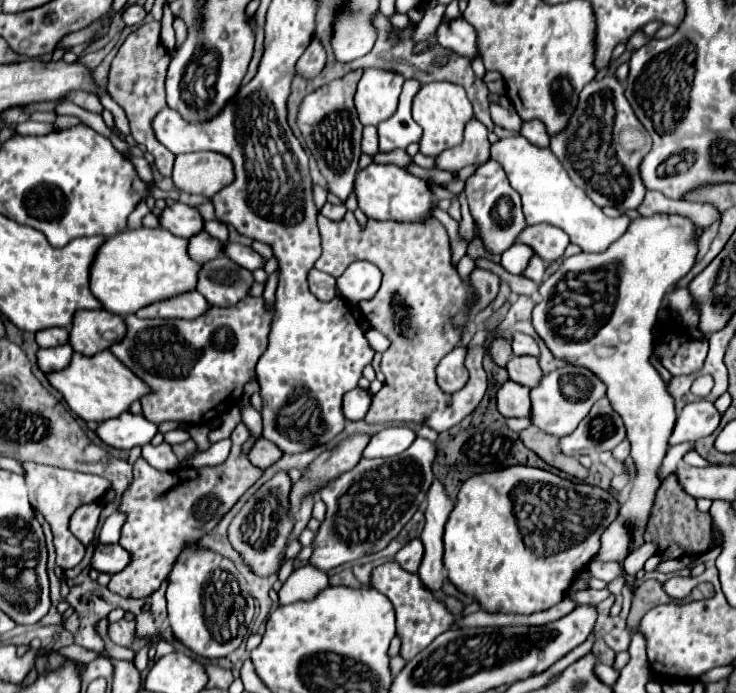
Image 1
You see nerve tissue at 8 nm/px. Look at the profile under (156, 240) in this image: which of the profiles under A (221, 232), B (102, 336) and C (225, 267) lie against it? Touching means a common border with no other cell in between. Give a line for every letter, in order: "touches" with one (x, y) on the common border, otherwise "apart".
A: apart
B: touches (113, 313)
C: touches (196, 277)

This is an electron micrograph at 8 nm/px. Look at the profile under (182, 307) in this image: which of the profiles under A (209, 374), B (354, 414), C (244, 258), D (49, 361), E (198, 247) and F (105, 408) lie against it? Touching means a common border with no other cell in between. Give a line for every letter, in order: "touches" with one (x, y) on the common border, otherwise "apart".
A: touches (172, 319)
B: apart
C: apart
D: apart
E: apart
F: apart

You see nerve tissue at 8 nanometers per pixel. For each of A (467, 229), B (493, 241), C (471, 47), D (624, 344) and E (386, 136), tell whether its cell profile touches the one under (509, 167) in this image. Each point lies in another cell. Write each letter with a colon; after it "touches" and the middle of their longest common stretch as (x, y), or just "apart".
A: apart
B: touches (512, 188)
C: apart
D: touches (611, 244)
E: apart

